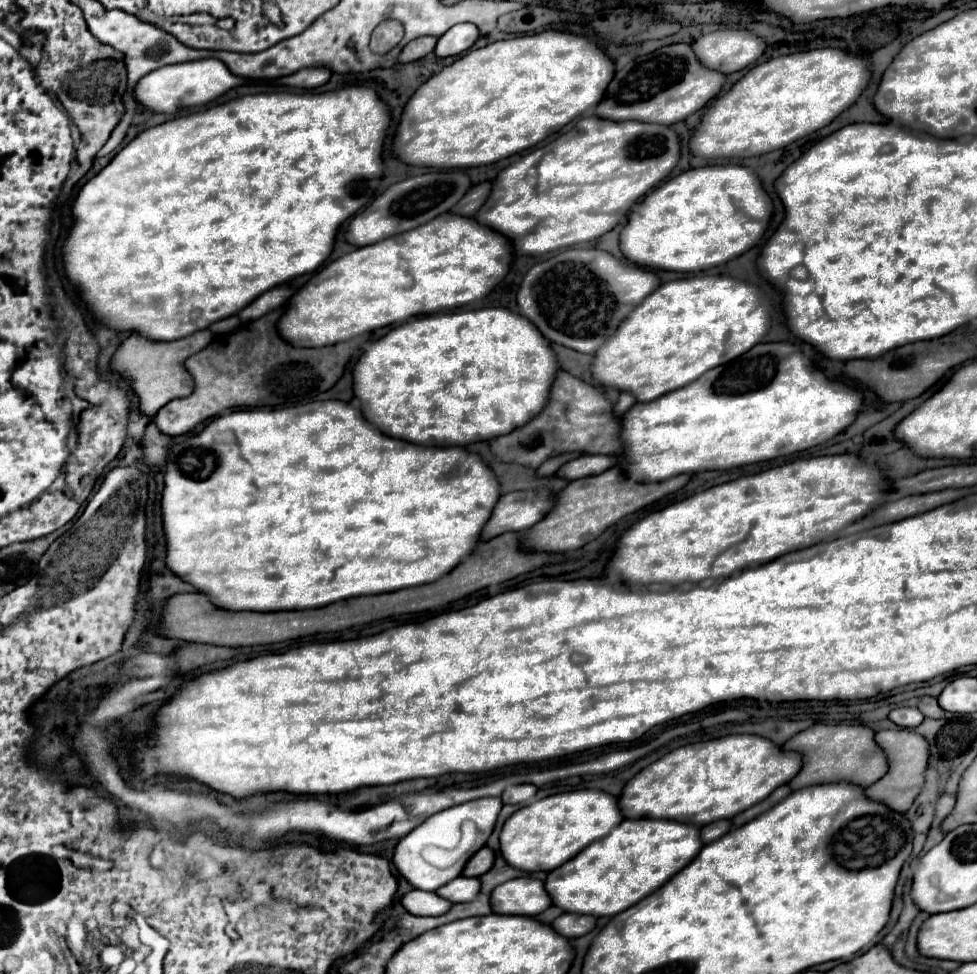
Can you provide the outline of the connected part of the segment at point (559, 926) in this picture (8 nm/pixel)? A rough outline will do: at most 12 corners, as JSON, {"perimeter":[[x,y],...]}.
{"perimeter":[[561,914],[551,922],[563,938],[593,930],[595,918]]}

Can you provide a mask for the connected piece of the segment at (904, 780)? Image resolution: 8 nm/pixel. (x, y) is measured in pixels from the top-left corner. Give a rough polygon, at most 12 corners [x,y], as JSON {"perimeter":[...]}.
{"perimeter":[[911,730],[875,742],[887,774],[865,796],[905,812],[923,786],[929,746]]}

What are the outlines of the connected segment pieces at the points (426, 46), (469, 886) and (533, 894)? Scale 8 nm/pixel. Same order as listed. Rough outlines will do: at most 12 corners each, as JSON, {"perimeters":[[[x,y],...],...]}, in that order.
{"perimeters":[[[421,36],[401,50],[397,62],[407,64],[433,52],[437,38]],[[455,878],[437,894],[453,904],[479,894],[477,878]],[[515,878],[491,892],[495,914],[537,916],[551,906],[541,880]]]}

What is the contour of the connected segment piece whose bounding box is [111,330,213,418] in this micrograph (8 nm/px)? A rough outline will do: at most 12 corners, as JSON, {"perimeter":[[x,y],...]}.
{"perimeter":[[199,330],[175,342],[133,334],[111,370],[131,378],[141,414],[193,392],[183,368],[213,340]]}

